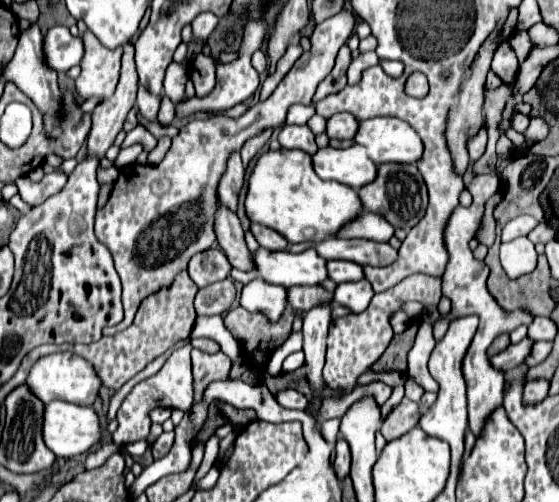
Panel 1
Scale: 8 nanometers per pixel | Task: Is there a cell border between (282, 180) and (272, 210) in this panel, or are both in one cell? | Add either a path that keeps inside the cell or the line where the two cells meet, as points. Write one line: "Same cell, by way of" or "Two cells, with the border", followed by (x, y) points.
Same cell, by way of (266, 192)

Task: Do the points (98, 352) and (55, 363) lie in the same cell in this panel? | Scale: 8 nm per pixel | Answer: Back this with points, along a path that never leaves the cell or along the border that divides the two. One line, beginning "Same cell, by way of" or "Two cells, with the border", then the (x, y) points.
Two cells, with the border (61, 351), (71, 351), (71, 353), (82, 356), (84, 360), (90, 362), (91, 367), (94, 367), (98, 378), (101, 380), (102, 388)

